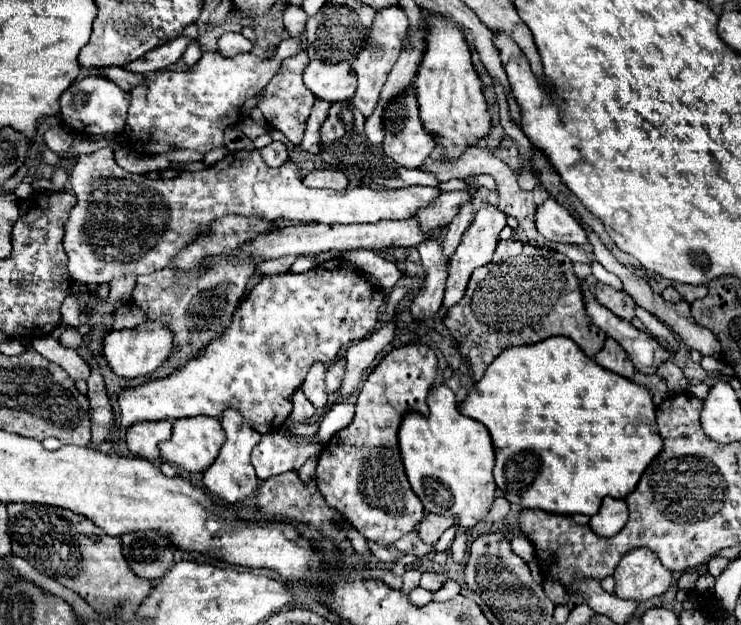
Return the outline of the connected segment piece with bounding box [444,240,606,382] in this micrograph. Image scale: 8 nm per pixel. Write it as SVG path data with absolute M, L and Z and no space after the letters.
M514 240L498 242L492 262L474 270L464 298L448 310L444 324L450 330L450 334L458 340L460 352L470 360L472 382L478 382L484 370L492 364L492 360L510 346L536 344L552 336L566 336L566 338L572 338L586 356L594 358L606 342L606 334L598 326L594 326L590 316L586 314L582 284L574 274L574 266L570 258L554 250L544 250L544 248L536 248L532 244L522 244Z

